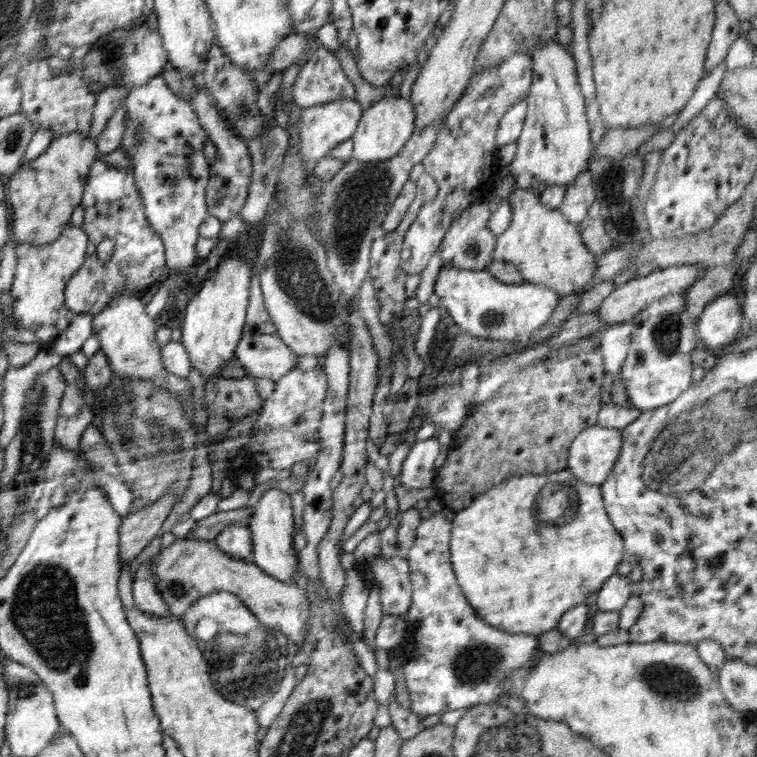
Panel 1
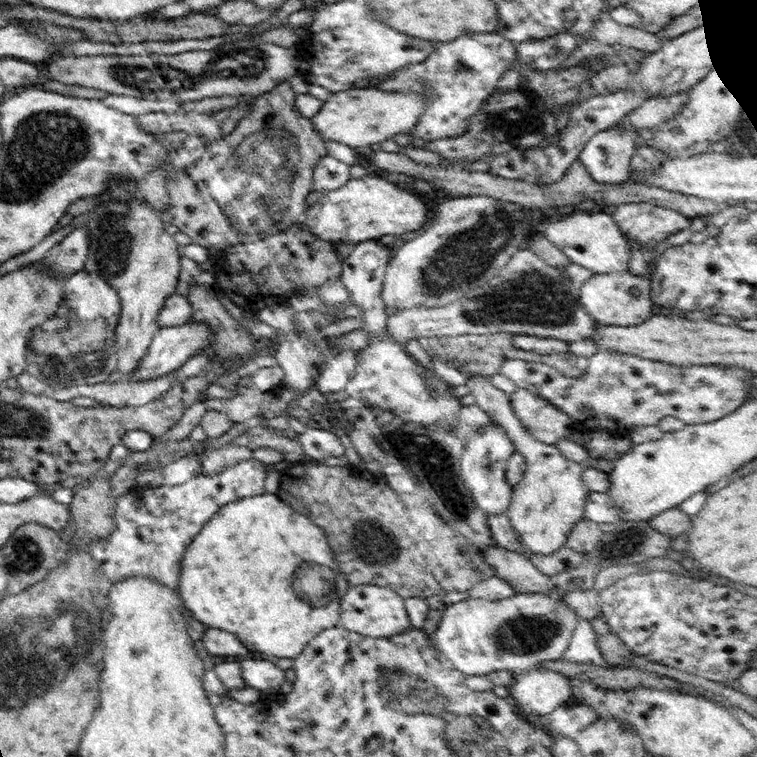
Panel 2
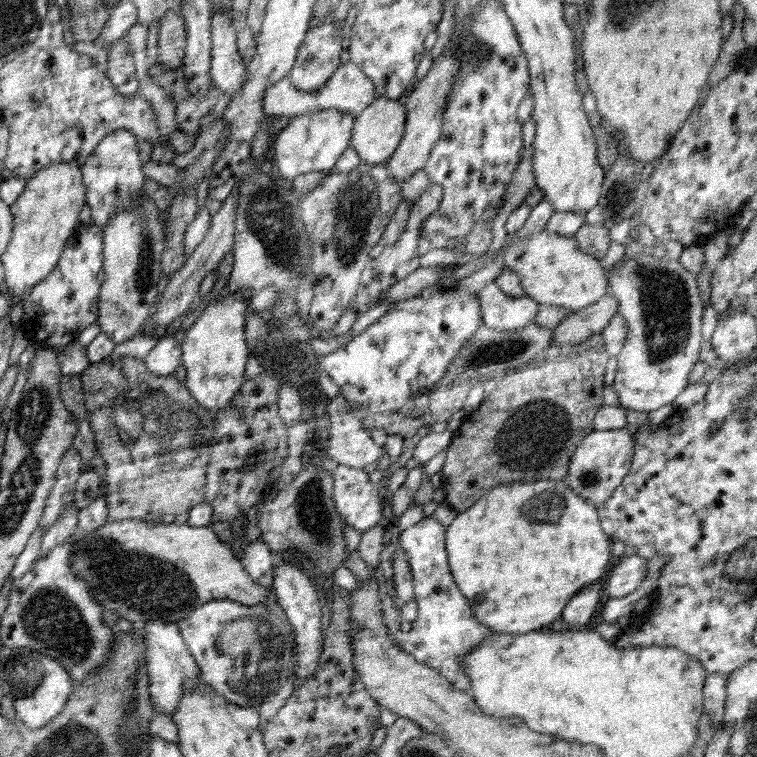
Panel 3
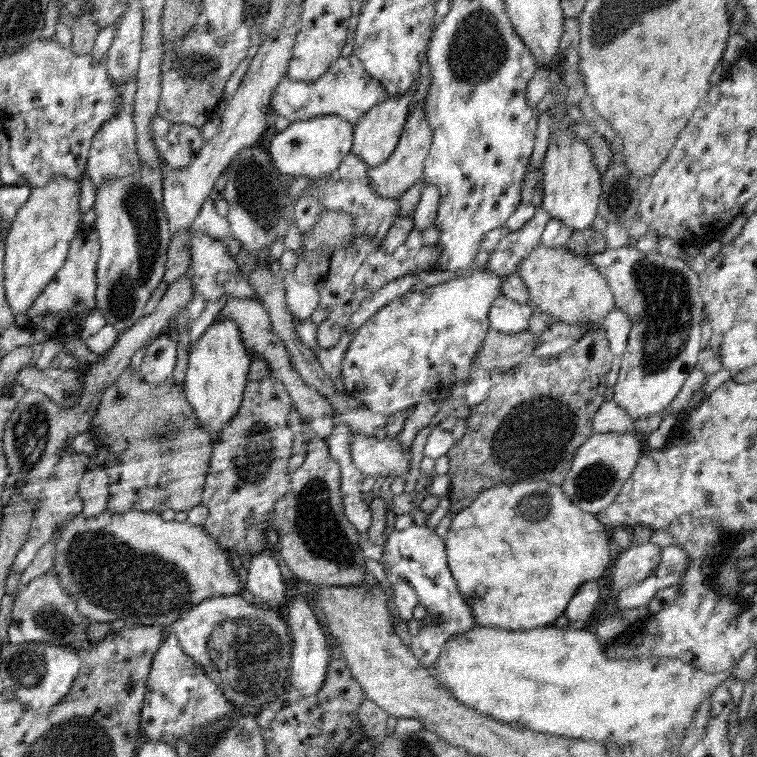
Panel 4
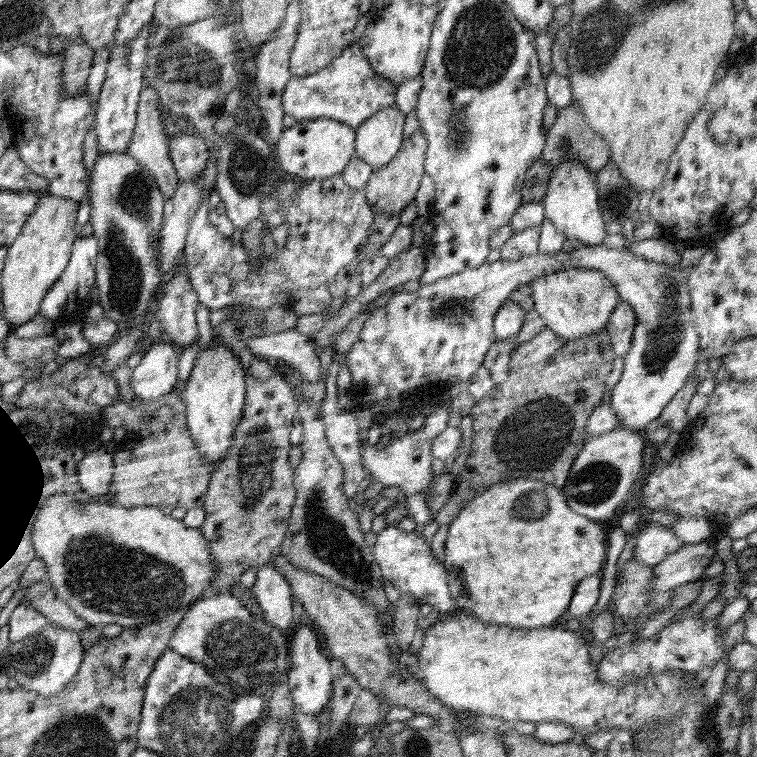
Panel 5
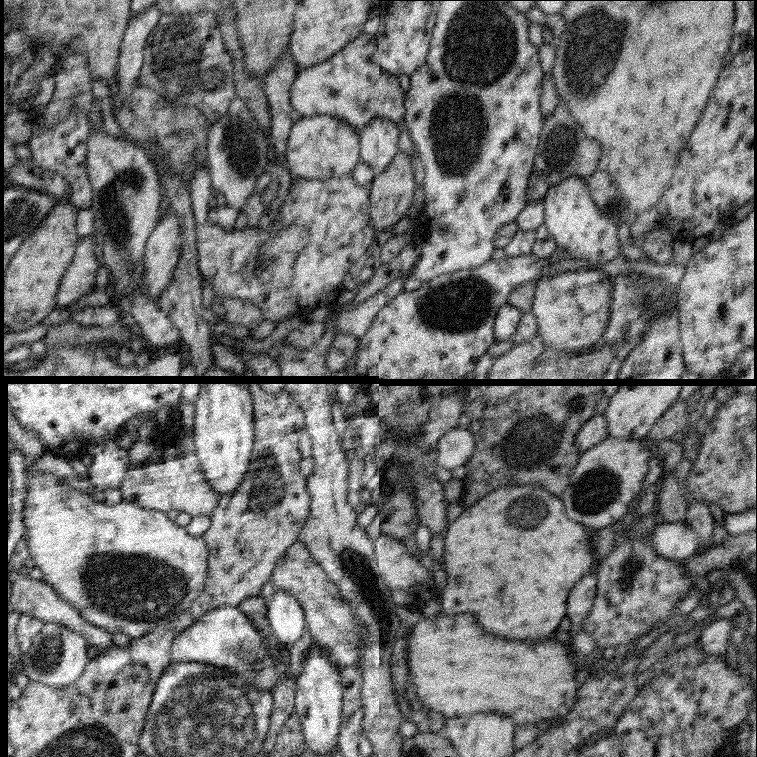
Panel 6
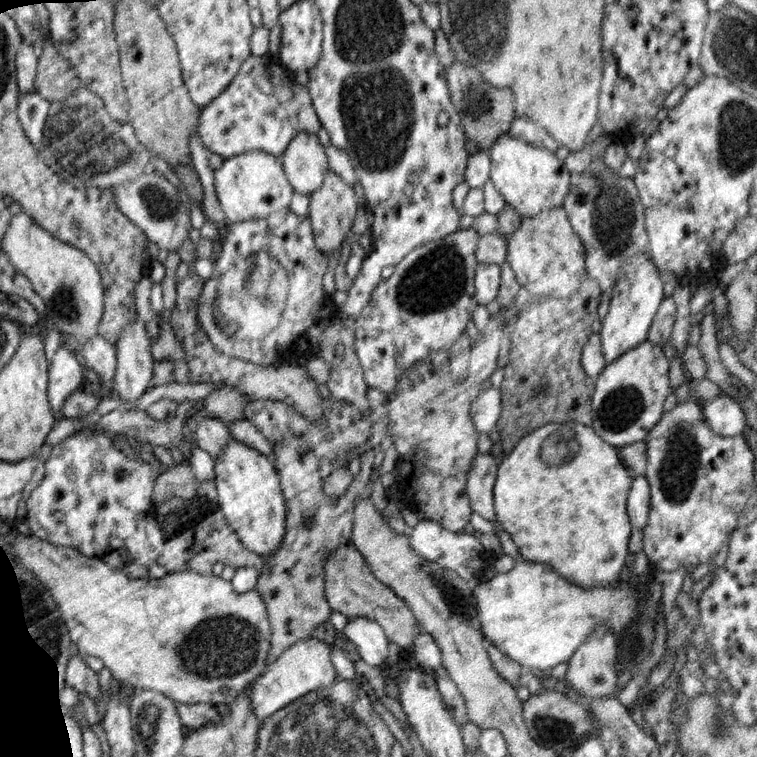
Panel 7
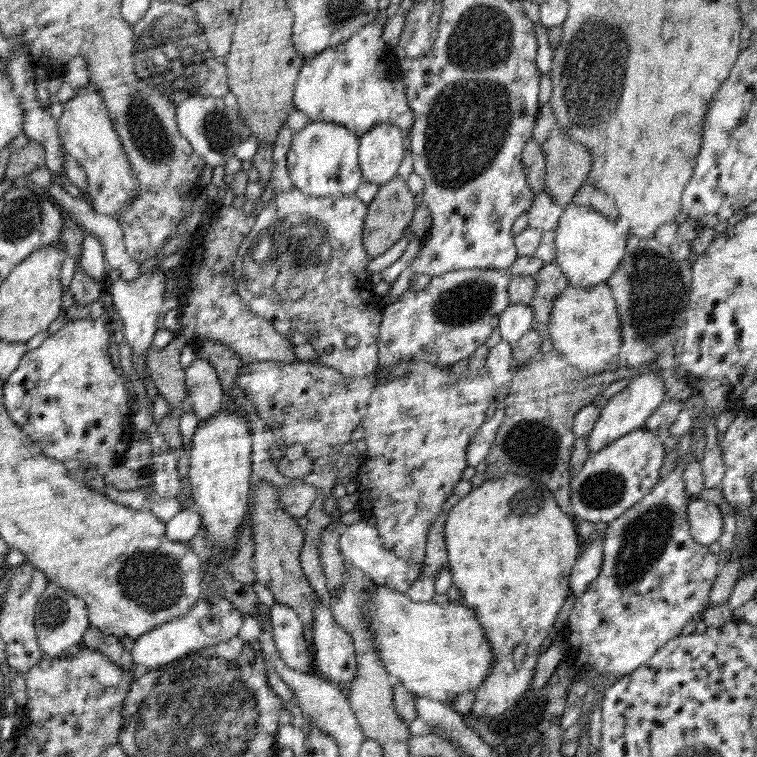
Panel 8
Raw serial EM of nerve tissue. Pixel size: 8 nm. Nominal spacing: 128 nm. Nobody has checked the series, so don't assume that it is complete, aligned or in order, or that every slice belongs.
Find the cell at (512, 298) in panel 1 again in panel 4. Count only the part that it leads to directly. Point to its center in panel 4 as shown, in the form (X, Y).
(506, 316)

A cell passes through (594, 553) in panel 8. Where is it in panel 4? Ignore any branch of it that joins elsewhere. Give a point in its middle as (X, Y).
(583, 608)

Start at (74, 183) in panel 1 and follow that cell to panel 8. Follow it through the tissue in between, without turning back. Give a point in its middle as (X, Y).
(25, 306)

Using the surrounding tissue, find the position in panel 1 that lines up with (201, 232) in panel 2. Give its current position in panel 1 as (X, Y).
(182, 499)

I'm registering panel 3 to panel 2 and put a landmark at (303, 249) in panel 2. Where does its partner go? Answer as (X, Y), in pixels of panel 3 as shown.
(231, 408)

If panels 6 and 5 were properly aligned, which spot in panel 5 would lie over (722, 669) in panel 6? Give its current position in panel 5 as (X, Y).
(724, 662)

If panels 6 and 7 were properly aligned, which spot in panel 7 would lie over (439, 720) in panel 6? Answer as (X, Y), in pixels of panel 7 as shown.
(547, 674)

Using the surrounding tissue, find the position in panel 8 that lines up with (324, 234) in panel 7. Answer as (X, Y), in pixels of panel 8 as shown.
(374, 224)

